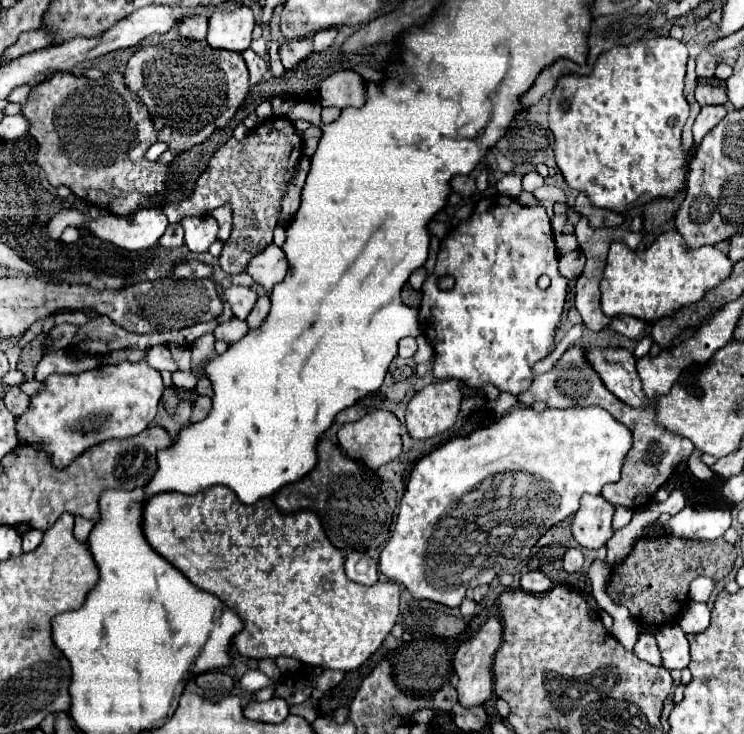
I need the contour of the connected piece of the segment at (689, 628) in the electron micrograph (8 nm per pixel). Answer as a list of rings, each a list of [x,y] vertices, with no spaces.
[[[688,602],[678,624],[682,626],[682,630],[686,634],[704,632],[710,626],[710,608],[706,604],[692,604],[692,602]]]

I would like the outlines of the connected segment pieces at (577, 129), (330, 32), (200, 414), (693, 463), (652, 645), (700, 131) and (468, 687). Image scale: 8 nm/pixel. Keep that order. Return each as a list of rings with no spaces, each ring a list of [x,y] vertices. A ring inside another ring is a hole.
[[[650,38],[650,40],[636,40],[628,46],[616,46],[610,48],[606,52],[602,52],[598,56],[598,60],[594,62],[594,70],[586,76],[580,74],[566,74],[560,76],[560,80],[556,82],[556,88],[552,90],[552,98],[550,98],[550,130],[554,134],[554,156],[556,156],[556,164],[564,176],[564,180],[568,182],[570,188],[582,190],[590,196],[590,202],[598,208],[608,208],[608,210],[618,210],[618,212],[626,212],[642,202],[650,202],[654,198],[664,198],[664,196],[674,196],[686,182],[686,158],[688,152],[684,152],[680,148],[680,134],[682,134],[682,126],[688,120],[688,102],[682,94],[684,90],[684,76],[686,76],[686,62],[688,62],[688,48],[682,40],[674,40],[674,38]]]
[[[328,28],[328,30],[320,30],[320,32],[316,32],[314,38],[312,38],[314,50],[316,50],[316,52],[326,50],[326,48],[332,44],[334,38],[336,38],[336,28]]]
[[[198,396],[198,400],[194,402],[194,412],[192,412],[192,422],[200,422],[208,416],[212,408],[212,398],[208,396]]]
[[[696,450],[694,454],[692,454],[692,460],[688,460],[688,468],[690,468],[690,472],[698,478],[698,480],[710,480],[712,476],[714,476],[714,472],[700,460],[700,450]]]
[[[640,634],[636,646],[634,646],[634,654],[648,662],[648,664],[654,664],[654,666],[660,666],[662,664],[662,656],[660,656],[660,650],[658,650],[658,644],[654,640],[652,634]]]
[[[702,106],[700,114],[696,116],[696,122],[694,122],[694,142],[700,144],[702,138],[726,116],[726,108],[724,106]]]
[[[490,618],[470,640],[462,642],[454,656],[454,672],[458,674],[458,700],[464,706],[476,706],[484,704],[492,692],[494,692],[494,674],[492,674],[492,660],[496,656],[496,650],[502,644],[502,622],[498,618]]]

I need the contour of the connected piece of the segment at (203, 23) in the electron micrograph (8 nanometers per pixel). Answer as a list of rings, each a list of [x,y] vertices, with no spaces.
[[[188,16],[180,22],[180,34],[184,38],[192,38],[192,40],[204,40],[208,32],[208,18],[206,16]]]

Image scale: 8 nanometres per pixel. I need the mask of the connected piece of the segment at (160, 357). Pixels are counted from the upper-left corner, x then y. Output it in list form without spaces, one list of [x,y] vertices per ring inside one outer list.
[[[152,346],[146,350],[144,360],[148,362],[148,366],[152,366],[154,370],[168,370],[168,372],[176,372],[176,362],[170,354],[170,350],[166,346]]]

